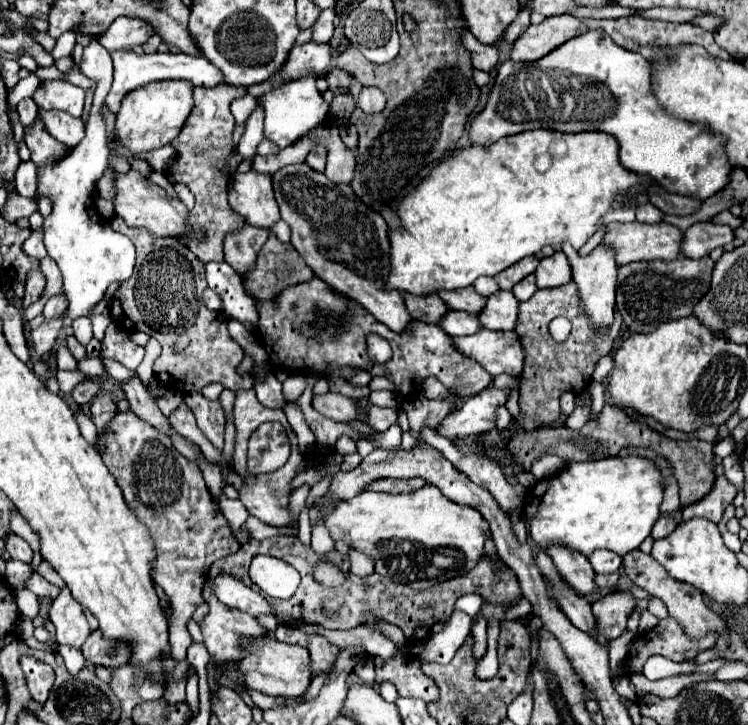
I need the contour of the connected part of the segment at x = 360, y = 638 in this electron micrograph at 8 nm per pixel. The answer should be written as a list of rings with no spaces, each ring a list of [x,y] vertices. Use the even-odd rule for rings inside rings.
[[[306,624],[306,626],[298,626],[298,630],[302,630],[304,634],[320,634],[326,636],[334,646],[338,648],[348,648],[348,646],[362,646],[366,650],[366,654],[370,656],[380,656],[380,658],[392,658],[394,654],[404,654],[408,650],[398,650],[398,646],[390,640],[384,638],[384,634],[380,634],[380,630],[372,630],[372,628],[352,628],[352,630],[326,630],[322,626],[316,624]]]

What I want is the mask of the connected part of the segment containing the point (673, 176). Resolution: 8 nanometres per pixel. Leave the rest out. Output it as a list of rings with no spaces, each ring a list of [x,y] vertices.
[[[590,30],[578,38],[564,42],[560,48],[552,50],[552,54],[528,64],[532,70],[542,72],[524,72],[522,62],[504,62],[498,68],[496,82],[492,86],[486,108],[474,118],[470,126],[470,140],[478,144],[492,144],[502,136],[518,134],[524,130],[548,128],[556,132],[606,132],[618,140],[618,160],[636,174],[648,176],[652,182],[670,190],[670,194],[692,196],[700,202],[716,194],[728,184],[728,174],[732,166],[728,166],[728,156],[724,154],[724,138],[716,138],[708,124],[694,124],[688,120],[680,120],[668,114],[660,102],[656,102],[652,94],[652,66],[640,54],[630,54],[622,50],[604,34],[604,30]]]

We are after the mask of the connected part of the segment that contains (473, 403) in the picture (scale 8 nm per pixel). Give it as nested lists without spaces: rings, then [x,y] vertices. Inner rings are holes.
[[[494,386],[468,398],[462,408],[448,414],[440,426],[440,434],[446,438],[466,438],[470,434],[482,434],[496,428],[496,410],[508,402],[510,390],[498,390]]]

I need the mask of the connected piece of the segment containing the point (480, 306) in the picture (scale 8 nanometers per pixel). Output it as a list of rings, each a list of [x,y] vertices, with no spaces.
[[[472,286],[452,290],[452,292],[440,292],[440,298],[452,308],[452,310],[466,310],[470,314],[478,314],[484,310],[484,296],[476,294]]]

